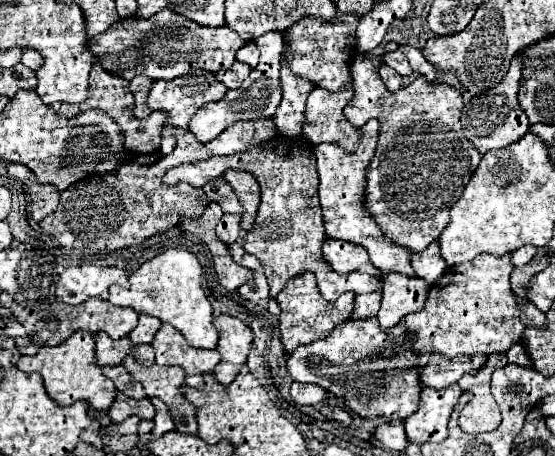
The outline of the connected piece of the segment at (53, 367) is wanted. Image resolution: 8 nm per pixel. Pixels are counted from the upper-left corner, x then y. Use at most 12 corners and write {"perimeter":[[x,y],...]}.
{"perimeter":[[77,330],[55,348],[21,356],[63,406],[109,410],[113,380],[97,364],[95,336]]}

